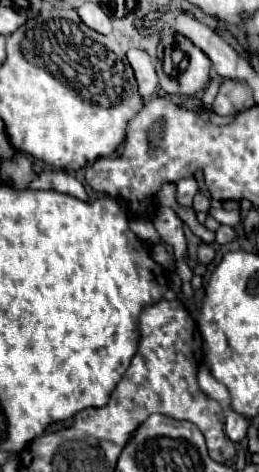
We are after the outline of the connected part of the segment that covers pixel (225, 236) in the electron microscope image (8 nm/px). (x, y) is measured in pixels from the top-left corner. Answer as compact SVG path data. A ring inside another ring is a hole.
M220 226L220 228L216 230L216 242L218 242L218 244L228 244L228 242L232 242L234 238L236 238L234 226Z

